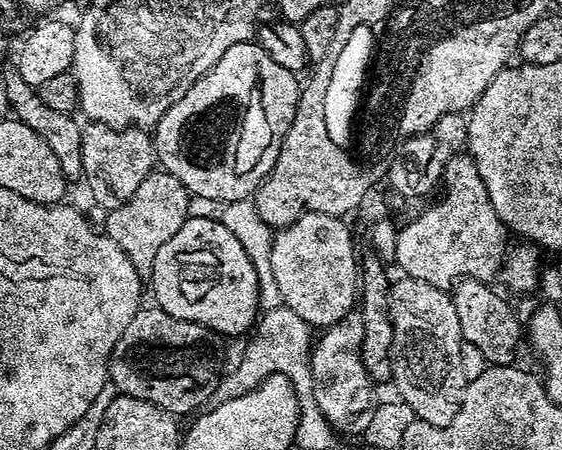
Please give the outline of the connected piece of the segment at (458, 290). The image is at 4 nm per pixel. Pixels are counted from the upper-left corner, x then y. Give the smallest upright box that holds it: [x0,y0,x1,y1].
[451,281,523,365]

